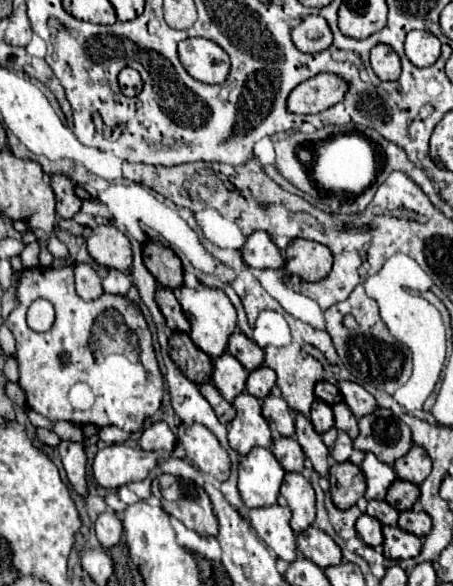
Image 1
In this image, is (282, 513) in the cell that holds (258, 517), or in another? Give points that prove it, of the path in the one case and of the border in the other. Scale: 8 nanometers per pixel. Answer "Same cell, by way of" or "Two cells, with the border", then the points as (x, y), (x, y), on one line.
Same cell, by way of (270, 514)

